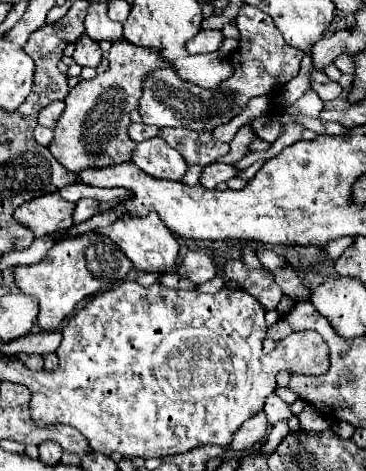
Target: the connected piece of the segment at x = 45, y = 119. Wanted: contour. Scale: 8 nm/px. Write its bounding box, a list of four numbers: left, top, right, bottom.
[39,102,65,130]

